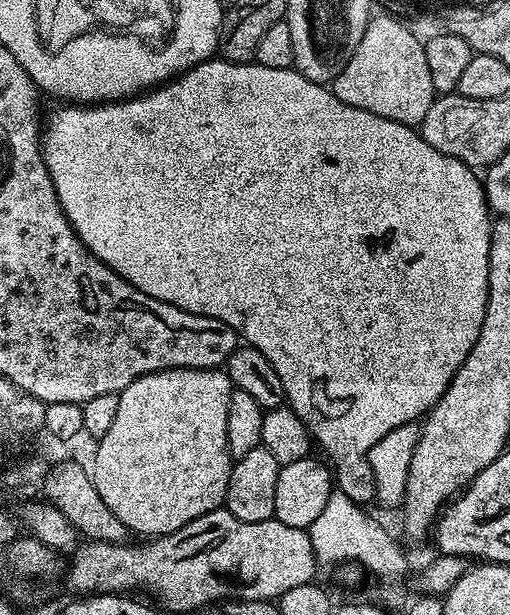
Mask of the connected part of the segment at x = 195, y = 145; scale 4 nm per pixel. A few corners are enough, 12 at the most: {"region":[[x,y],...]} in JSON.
{"region":[[293,67],[57,105],[79,241],[345,485],[487,313],[474,168]]}

